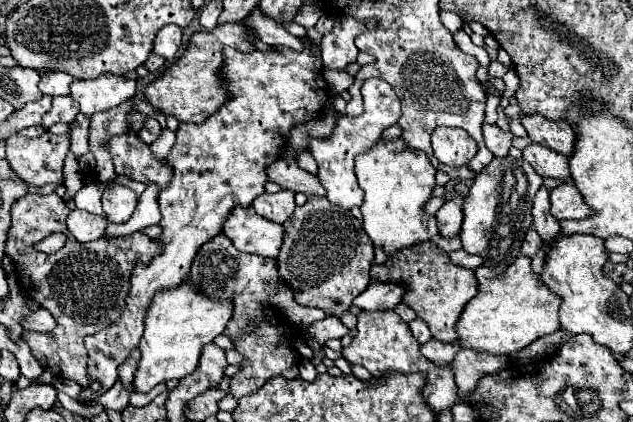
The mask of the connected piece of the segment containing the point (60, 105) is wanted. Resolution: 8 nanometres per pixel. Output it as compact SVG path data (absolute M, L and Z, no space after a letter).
M55 96L51 110L43 118L43 128L49 128L55 122L73 122L75 116L79 114L77 104L73 102L71 96Z

